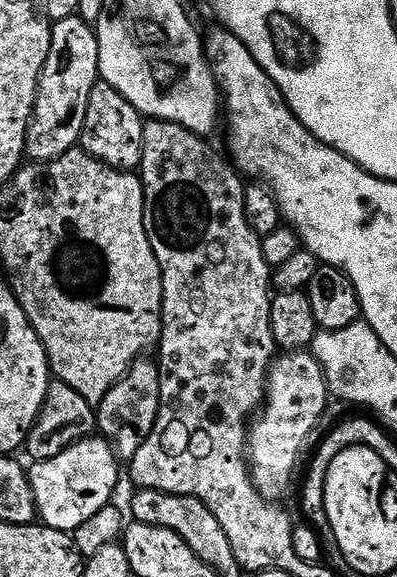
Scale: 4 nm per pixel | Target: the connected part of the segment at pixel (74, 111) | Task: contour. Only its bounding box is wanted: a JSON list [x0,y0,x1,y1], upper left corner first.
[25,17,99,163]

